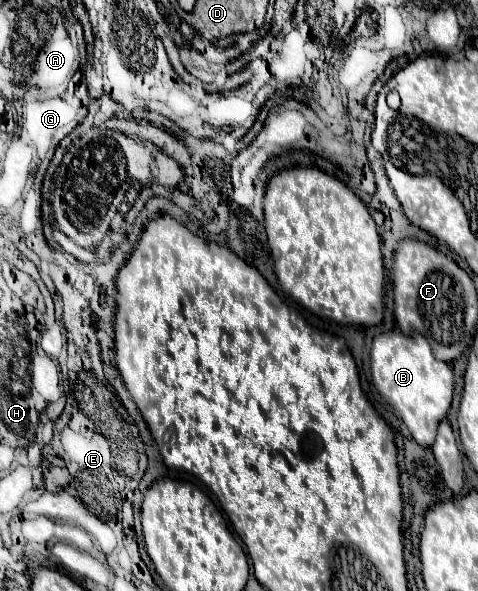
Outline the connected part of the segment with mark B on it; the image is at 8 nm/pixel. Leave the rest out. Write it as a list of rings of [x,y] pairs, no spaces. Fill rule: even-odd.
[[[398,328],[374,336],[372,350],[370,350],[370,372],[372,372],[372,384],[376,390],[386,398],[392,408],[398,412],[410,434],[420,446],[432,446],[432,440],[436,436],[436,424],[446,418],[448,408],[452,404],[452,394],[454,394],[454,374],[452,368],[446,362],[440,362],[432,356],[432,348],[424,336],[418,332],[412,332],[410,336],[402,334]]]

